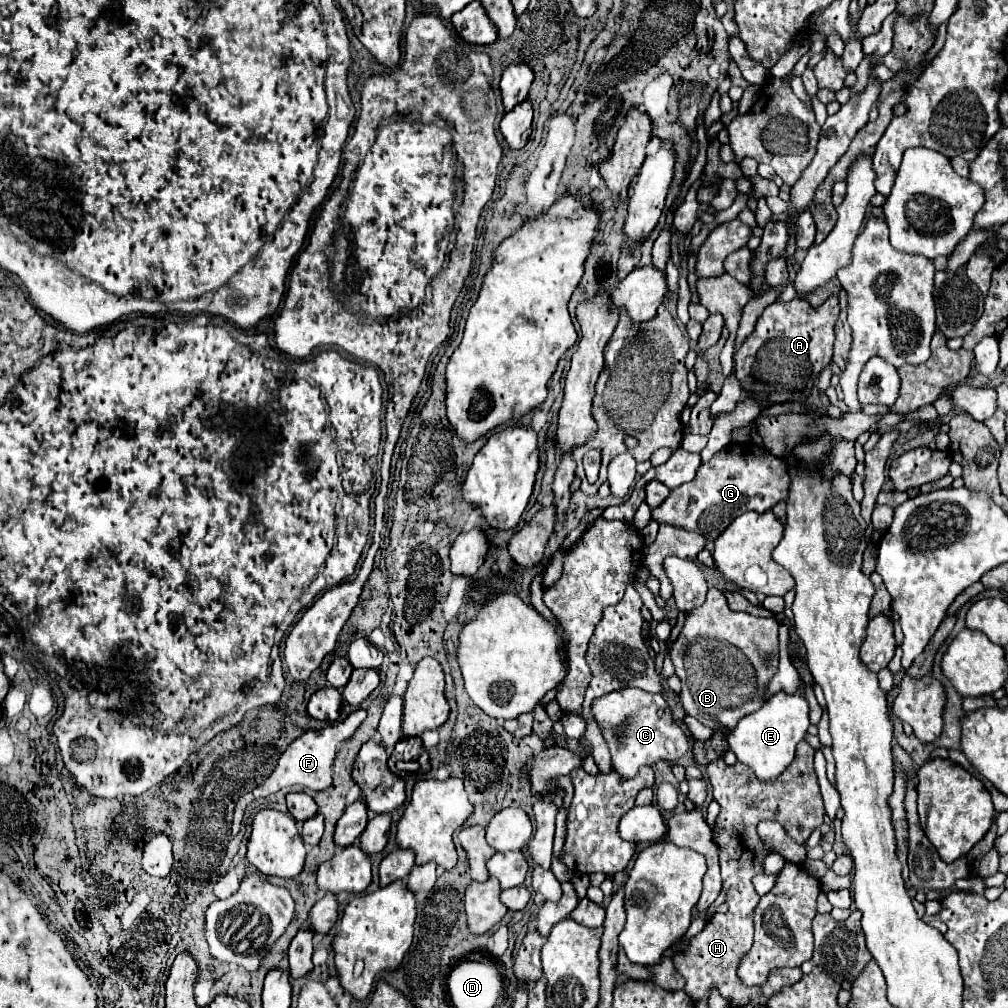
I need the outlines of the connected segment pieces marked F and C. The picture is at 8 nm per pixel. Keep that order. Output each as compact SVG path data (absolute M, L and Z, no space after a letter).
M355 710L351 712L343 722L337 722L337 724L331 724L327 728L321 728L321 730L307 730L303 736L299 736L293 744L289 744L289 748L281 754L275 770L269 774L269 778L265 778L257 788L253 788L249 794L241 796L233 808L233 826L241 826L241 818L243 818L243 810L245 806L255 800L255 798L263 798L263 796L269 796L269 794L275 794L279 792L281 788L285 786L293 786L293 784L299 784L299 786L307 786L311 790L323 790L323 788L329 788L331 786L331 764L333 764L333 758L335 758L335 752L337 748L341 746L343 740L351 738L353 732L359 728L359 724L365 720L365 710Z
M623 688L597 698L591 704L591 712L611 750L613 770L623 780L633 778L641 766L655 766L661 760L675 762L689 750L689 738L673 720L673 712L663 694L651 694L641 688Z

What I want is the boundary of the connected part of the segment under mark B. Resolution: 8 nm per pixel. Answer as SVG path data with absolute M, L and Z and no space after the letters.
M711 588L707 592L705 604L699 610L691 610L687 614L685 626L679 638L675 640L671 652L675 674L681 678L679 698L683 710L711 730L733 728L743 716L759 710L767 700L767 686L779 666L777 630L779 630L779 622L773 616L765 618L765 616L751 616L747 612L731 612L725 594Z

